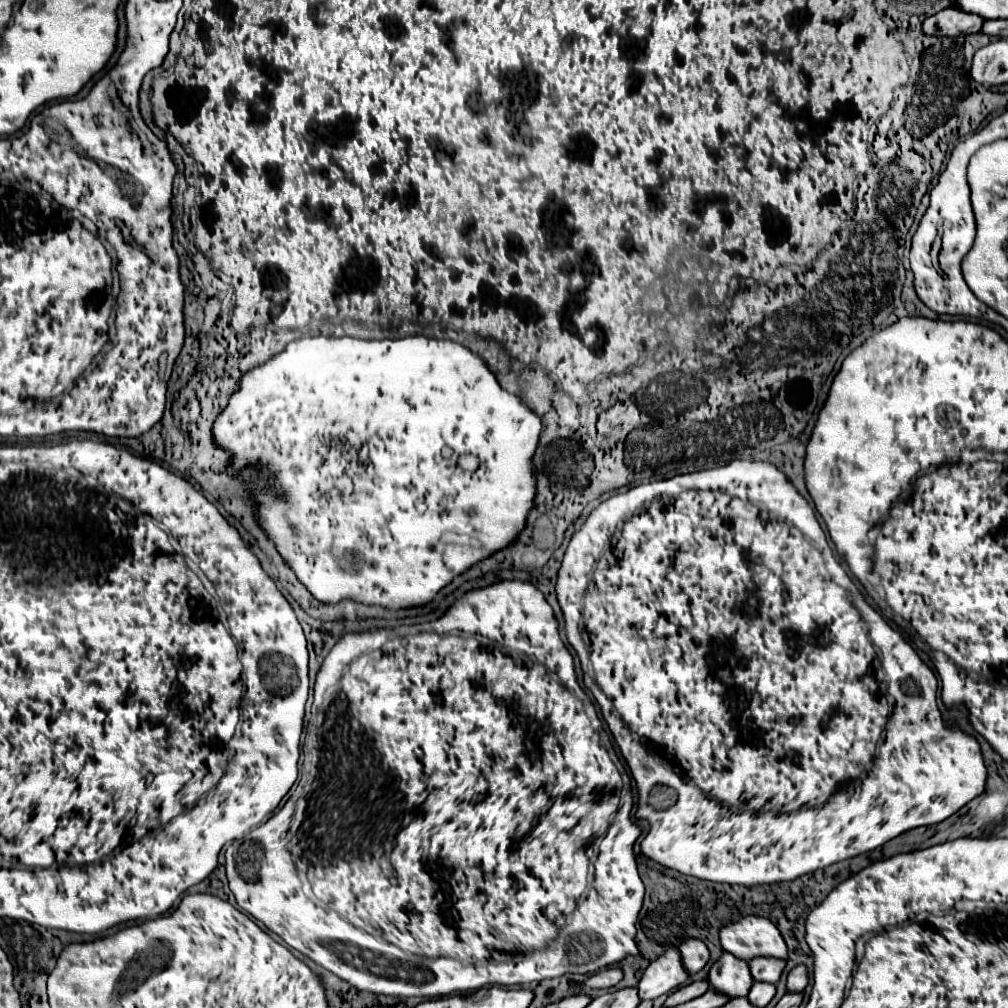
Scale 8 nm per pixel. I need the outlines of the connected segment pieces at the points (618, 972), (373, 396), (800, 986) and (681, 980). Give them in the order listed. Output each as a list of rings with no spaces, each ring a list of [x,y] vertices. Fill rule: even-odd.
[[[613,966],[613,968],[603,968],[601,972],[589,976],[589,978],[585,980],[585,984],[587,984],[589,988],[611,988],[611,986],[615,986],[621,978],[623,978],[623,970]]]
[[[417,334],[417,336],[405,336],[405,338],[393,338],[393,340],[389,340],[389,338],[385,338],[385,340],[363,340],[363,360],[357,360],[357,368],[355,368],[355,372],[353,372],[353,364],[355,364],[355,342],[357,342],[357,338],[327,338],[327,336],[311,336],[311,338],[299,338],[299,340],[293,340],[293,342],[291,342],[291,344],[289,344],[289,346],[287,346],[287,348],[285,348],[285,350],[283,350],[283,352],[279,352],[279,354],[275,354],[275,356],[273,356],[273,358],[269,358],[269,360],[267,360],[267,362],[265,362],[265,364],[261,364],[261,366],[255,366],[255,368],[253,368],[253,370],[249,370],[249,372],[245,372],[245,374],[243,374],[243,376],[241,376],[241,380],[239,380],[239,382],[237,382],[237,386],[235,386],[235,390],[233,390],[233,392],[231,392],[231,394],[229,394],[229,402],[227,402],[227,406],[225,406],[225,408],[223,408],[223,410],[221,410],[221,412],[219,412],[219,414],[217,414],[217,418],[215,418],[215,422],[213,422],[213,428],[211,428],[211,438],[213,438],[213,444],[215,444],[215,446],[217,446],[217,448],[223,448],[223,450],[225,450],[225,452],[227,452],[227,456],[229,456],[229,458],[227,458],[227,470],[229,470],[229,472],[231,472],[231,474],[233,474],[233,476],[241,476],[241,472],[243,472],[243,470],[245,470],[245,468],[255,468],[255,470],[257,470],[257,472],[263,472],[263,474],[265,474],[265,478],[267,478],[267,480],[273,480],[273,482],[269,482],[269,484],[265,484],[265,486],[261,486],[261,488],[249,488],[249,486],[247,486],[247,484],[245,484],[245,492],[247,492],[247,498],[249,498],[249,500],[251,500],[251,502],[253,502],[253,512],[255,512],[255,518],[257,518],[257,522],[259,522],[259,526],[261,526],[261,528],[263,528],[263,530],[265,530],[265,534],[267,534],[267,538],[269,538],[269,542],[271,542],[271,544],[273,544],[273,546],[275,546],[275,550],[277,550],[277,552],[279,552],[279,556],[281,556],[281,558],[283,558],[283,562],[285,562],[285,564],[287,564],[287,566],[289,566],[289,568],[291,568],[291,570],[293,570],[293,572],[295,572],[295,576],[297,576],[297,580],[299,580],[299,582],[301,582],[301,584],[305,584],[305,586],[307,586],[307,590],[309,590],[309,592],[311,592],[311,596],[313,596],[313,598],[315,598],[315,600],[319,600],[319,602],[321,602],[321,604],[339,604],[339,602],[343,602],[343,600],[353,600],[353,602],[359,602],[359,604],[367,604],[367,606],[379,606],[379,608],[383,608],[383,610],[391,610],[391,612],[397,612],[397,610],[407,610],[407,608],[417,608],[417,606],[425,606],[425,604],[429,604],[429,602],[431,602],[431,600],[433,600],[433,598],[435,598],[435,594],[437,594],[437,592],[439,592],[439,590],[441,590],[441,588],[445,588],[445,586],[447,586],[447,584],[451,584],[451,582],[453,582],[453,580],[455,580],[455,578],[459,578],[459,576],[461,576],[461,574],[465,574],[465,572],[467,572],[467,570],[471,570],[471,568],[473,568],[473,566],[477,566],[477,564],[481,564],[481,562],[483,562],[483,560],[487,560],[487,558],[491,558],[491,556],[493,556],[493,554],[495,554],[495,552],[499,552],[499,550],[505,550],[505,548],[509,548],[509,546],[511,546],[511,544],[515,544],[515,542],[517,542],[517,538],[519,538],[519,534],[521,534],[521,532],[523,532],[523,530],[525,530],[525,524],[527,524],[527,516],[529,516],[529,512],[531,512],[531,510],[533,510],[533,508],[535,508],[535,494],[537,494],[537,466],[535,466],[535,462],[533,462],[533,456],[535,456],[535,452],[537,452],[537,448],[539,448],[539,442],[541,442],[541,432],[543,432],[543,422],[541,422],[541,416],[539,416],[539,414],[537,414],[537,412],[535,412],[535,410],[533,410],[533,408],[529,408],[529,406],[527,406],[527,404],[525,404],[525,402],[523,402],[523,400],[521,400],[521,398],[519,398],[519,396],[517,396],[517,394],[511,394],[511,392],[507,392],[507,390],[503,390],[503,388],[501,388],[501,384],[499,384],[499,380],[497,380],[497,376],[495,376],[495,374],[493,374],[493,372],[491,372],[491,368],[489,368],[489,366],[487,366],[487,362],[485,362],[485,360],[483,360],[483,358],[481,358],[481,356],[479,356],[479,354],[477,354],[477,352],[473,352],[473,350],[471,350],[471,348],[467,348],[467,346],[461,346],[461,344],[457,344],[457,342],[453,342],[453,340],[447,340],[447,338],[427,338],[427,336],[423,336],[423,334]],[[327,436],[333,436],[333,438],[335,438],[335,440],[343,440],[343,442],[345,442],[345,448],[343,448],[343,450],[339,450],[339,446],[337,446],[337,444],[333,444],[333,446],[331,446],[331,448],[325,448],[325,444],[323,444],[323,440],[325,440],[325,438],[327,438]],[[359,448],[361,448],[361,449],[360,449],[360,451],[359,451],[359,459],[360,459],[360,464],[361,464],[361,466],[366,466],[366,465],[368,465],[368,463],[369,463],[369,450],[371,450],[371,466],[369,466],[369,468],[361,468],[361,466],[359,466],[359,464],[357,464],[357,450],[359,450]],[[461,454],[475,454],[475,456],[477,456],[477,458],[479,458],[479,460],[481,460],[481,464],[479,464],[479,468],[477,468],[477,470],[475,470],[475,472],[467,472],[467,478],[463,478],[463,470],[461,470],[461,468],[459,468],[459,466],[457,466],[457,458],[459,458],[459,456],[461,456]]]
[[[799,964],[799,966],[795,966],[791,972],[789,972],[789,976],[787,976],[787,990],[805,990],[805,986],[807,986],[807,966],[803,966],[803,964]]]
[[[671,948],[647,966],[637,988],[639,988],[639,996],[643,1000],[653,1000],[653,998],[667,994],[673,988],[685,984],[687,980],[689,980],[689,974],[687,974],[687,970],[683,970],[681,954],[677,948]]]

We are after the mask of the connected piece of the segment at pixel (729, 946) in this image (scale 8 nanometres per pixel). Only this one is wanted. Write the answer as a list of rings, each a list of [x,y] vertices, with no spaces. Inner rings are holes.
[[[743,916],[735,922],[725,924],[721,928],[721,946],[723,950],[747,962],[755,956],[771,956],[771,958],[783,958],[783,960],[787,958],[787,946],[779,928],[769,918],[763,918],[763,916]]]

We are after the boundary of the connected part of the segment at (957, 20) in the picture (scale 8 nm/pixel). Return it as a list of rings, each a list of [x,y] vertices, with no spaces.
[[[949,6],[933,16],[937,24],[939,36],[959,36],[959,34],[973,34],[983,28],[985,18],[979,18],[975,14],[963,14],[963,10],[957,10],[957,6]]]

